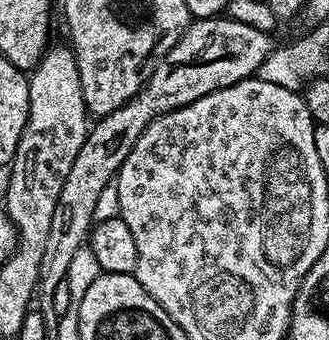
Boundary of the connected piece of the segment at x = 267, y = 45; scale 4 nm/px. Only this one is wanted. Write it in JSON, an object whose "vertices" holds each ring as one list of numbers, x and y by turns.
{"vertices":[[226,17,195,19,190,26,197,31,195,35,213,35,211,37,213,43,215,45,219,43,219,65,211,67,211,69,191,69,191,65,175,65,175,73,169,73,167,69,154,68,147,84,130,101,125,105,121,105,121,109,113,109,113,113,102,116,96,122,99,124,96,127,94,124,88,130,85,141,81,145,81,153,77,153,73,166,69,168,69,177,65,177,65,185,61,185,61,197,57,197,57,209,53,209,53,222,49,224,49,241,45,241,45,254,41,256,41,273,39,274,39,286,37,288,37,310,39,310,45,321,51,319,54,289,72,274,71,262,78,257,79,250,82,247,84,250,85,244,88,242,92,226,97,219,95,210,98,209,103,194,106,191,108,194,115,176,119,174,121,165,125,161,125,157,129,157,133,145,137,145,137,137,141,137,141,133,150,125,152,119,170,111,181,109,217,89,225,89,229,85,240,83,242,79,252,78,258,72,261,61,265,61,265,57,269,57,273,48,272,36,268,32,253,29,253,25,241,25,241,21,233,21]]}

